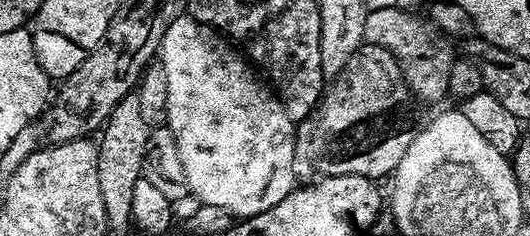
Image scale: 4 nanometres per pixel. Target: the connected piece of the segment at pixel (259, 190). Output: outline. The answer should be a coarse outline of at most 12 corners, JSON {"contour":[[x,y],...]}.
{"contour":[[169,24],[166,125],[200,203],[297,186],[297,126],[222,33]]}

